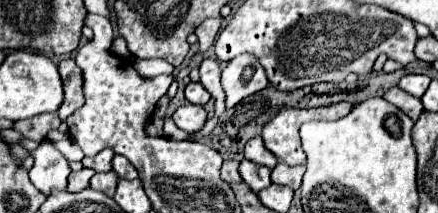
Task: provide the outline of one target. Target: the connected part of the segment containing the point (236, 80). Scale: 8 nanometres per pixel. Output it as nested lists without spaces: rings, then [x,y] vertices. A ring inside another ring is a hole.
[[[237,55],[221,73],[227,109],[235,107],[247,95],[253,95],[269,85],[267,75],[253,55]]]

